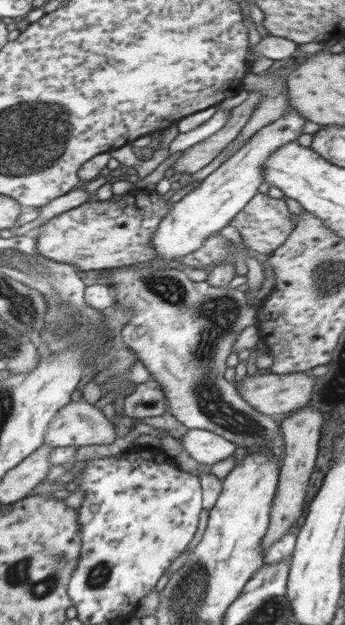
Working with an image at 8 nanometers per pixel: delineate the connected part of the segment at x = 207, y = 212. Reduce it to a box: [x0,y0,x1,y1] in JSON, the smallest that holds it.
[151,107,306,262]

